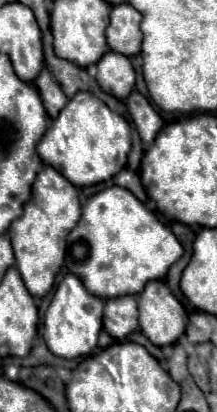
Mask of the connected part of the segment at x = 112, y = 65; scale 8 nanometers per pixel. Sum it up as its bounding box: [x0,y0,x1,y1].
[96,51,136,99]

